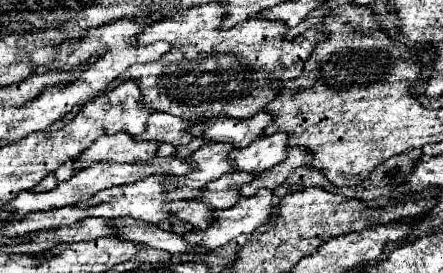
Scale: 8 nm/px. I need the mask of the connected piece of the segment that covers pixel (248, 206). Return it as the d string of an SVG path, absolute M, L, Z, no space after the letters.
M259 189L255 195L241 199L237 205L221 211L217 227L209 231L189 231L185 239L191 245L203 245L207 251L213 251L237 235L253 233L257 227L269 223L273 215L273 189Z

